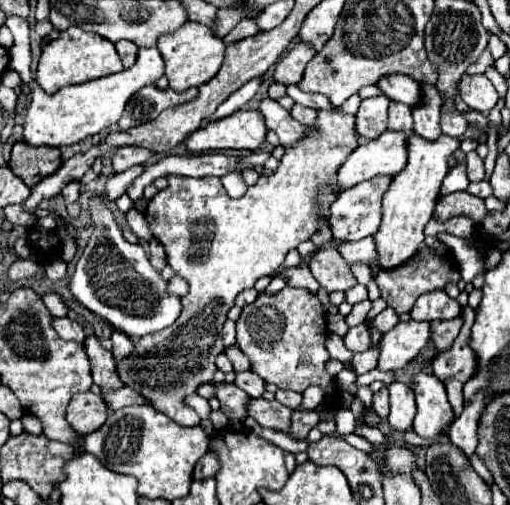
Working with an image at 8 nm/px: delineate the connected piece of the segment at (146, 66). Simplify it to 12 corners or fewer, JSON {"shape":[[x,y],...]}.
{"shape":[[156,47],[132,69],[44,93],[36,81],[22,141],[68,147],[118,123],[164,75]]}

